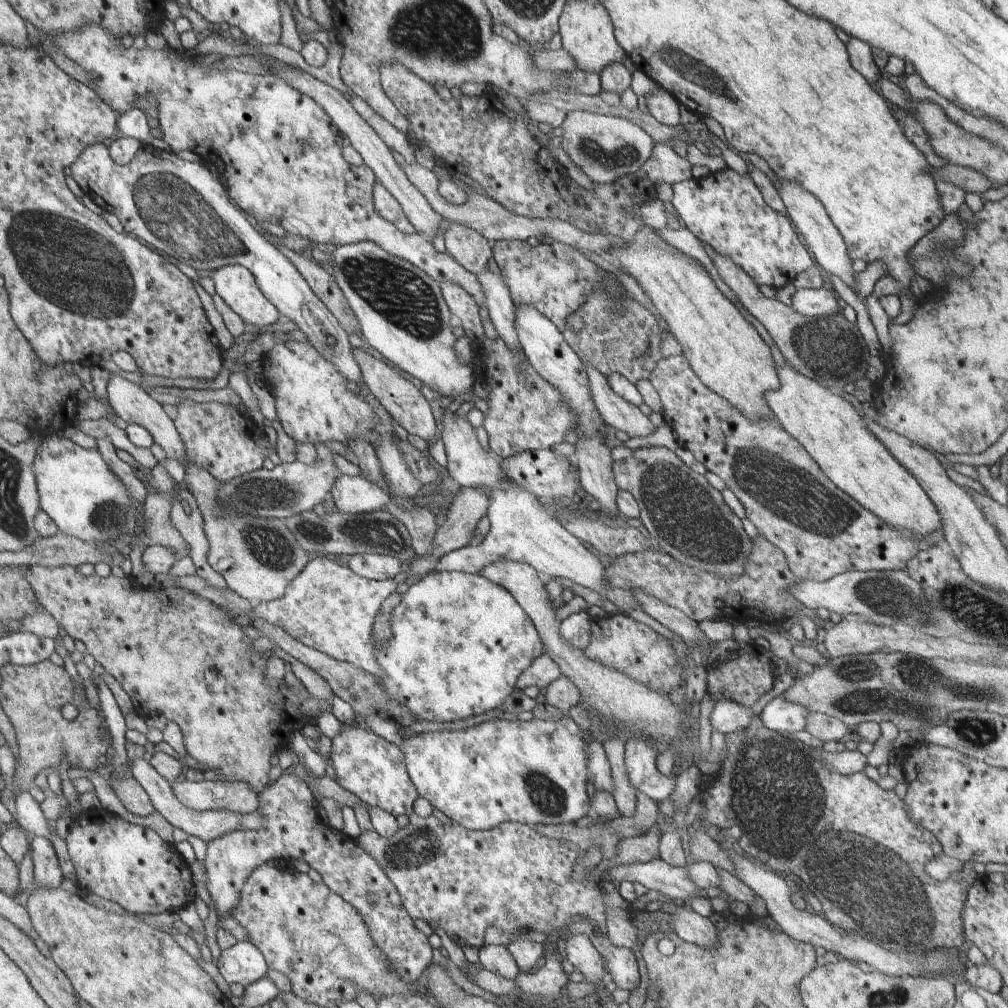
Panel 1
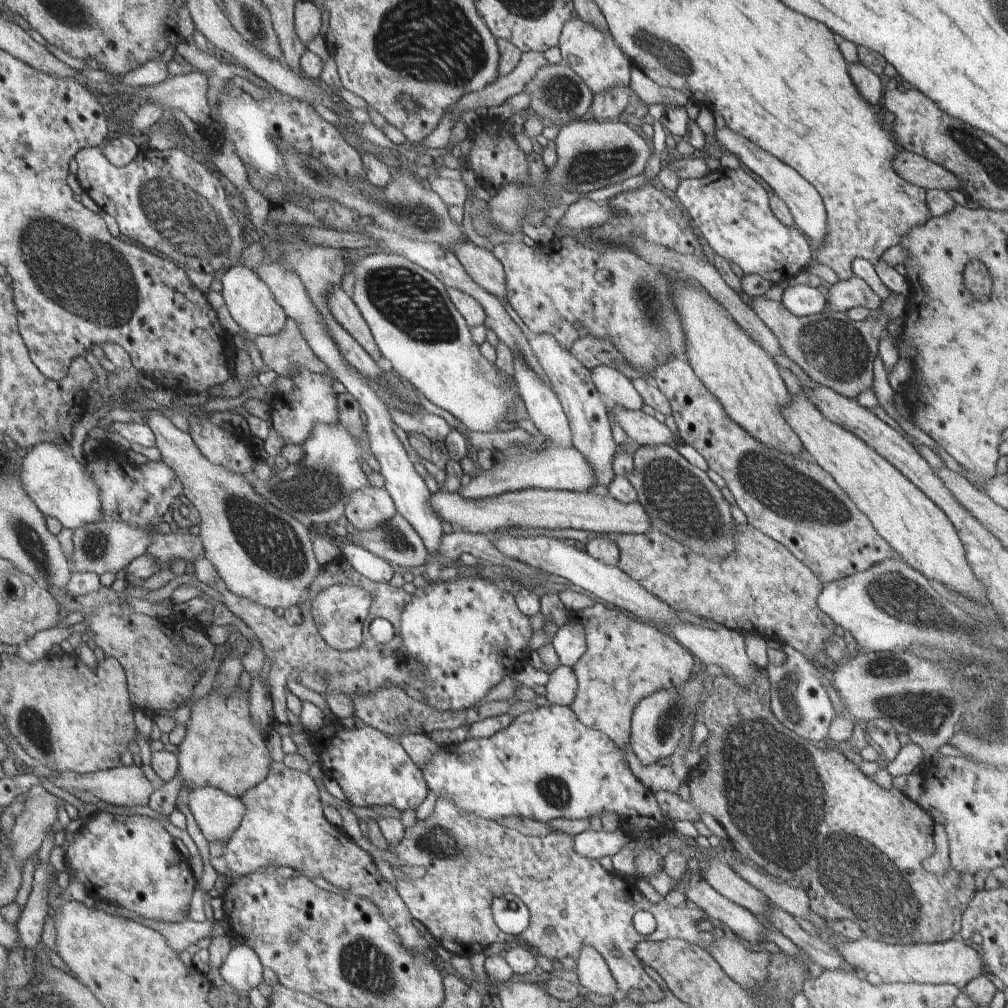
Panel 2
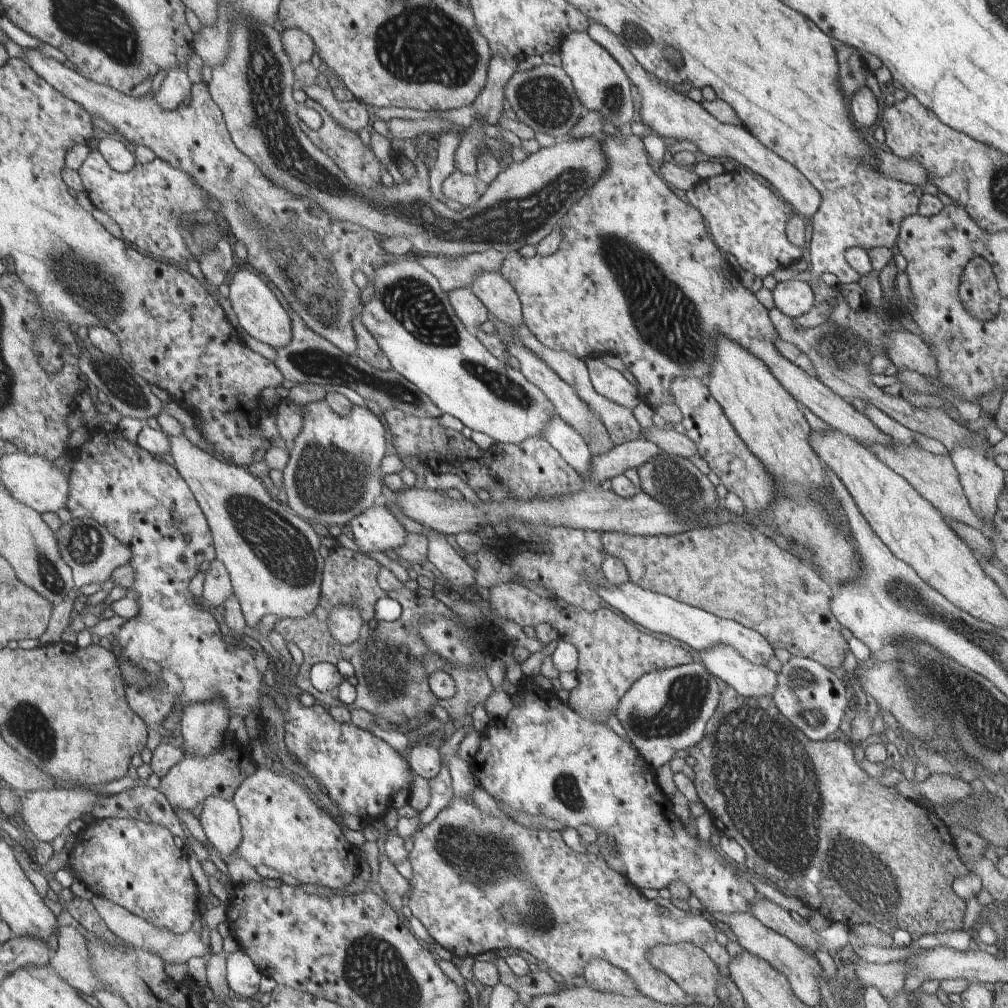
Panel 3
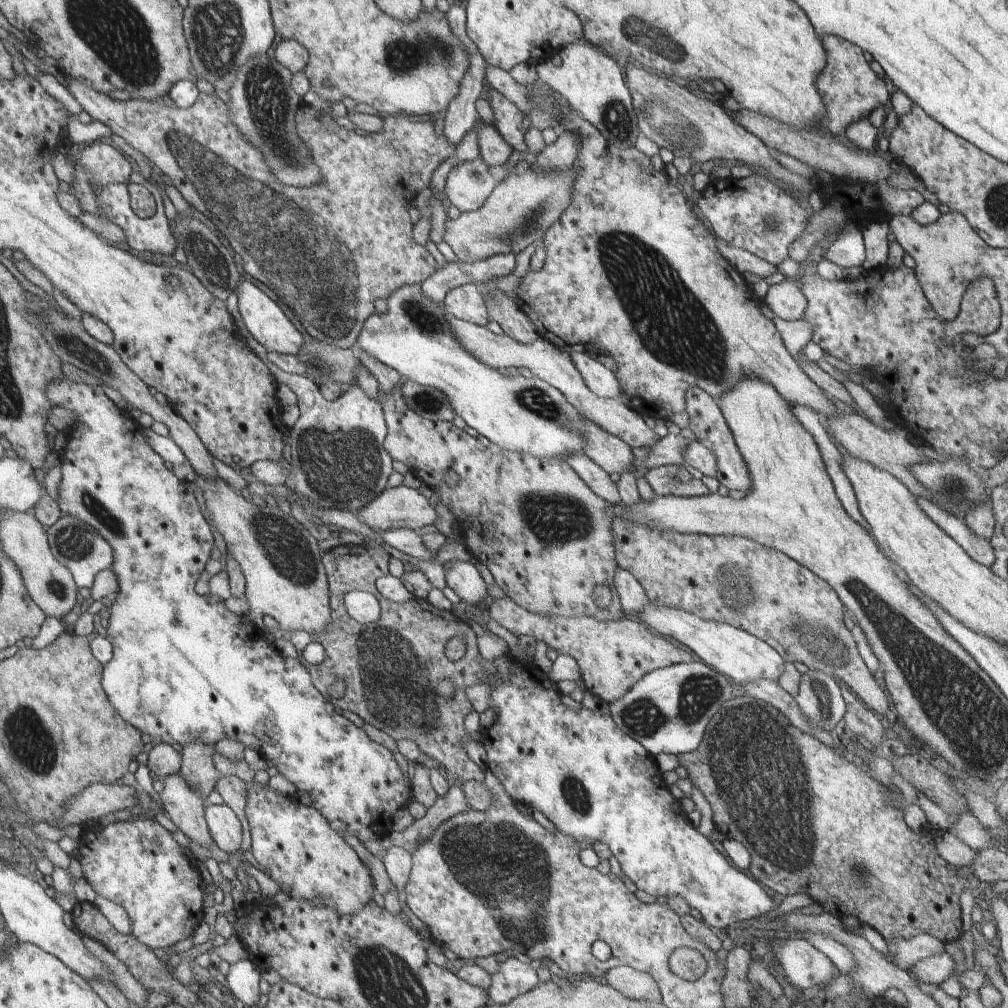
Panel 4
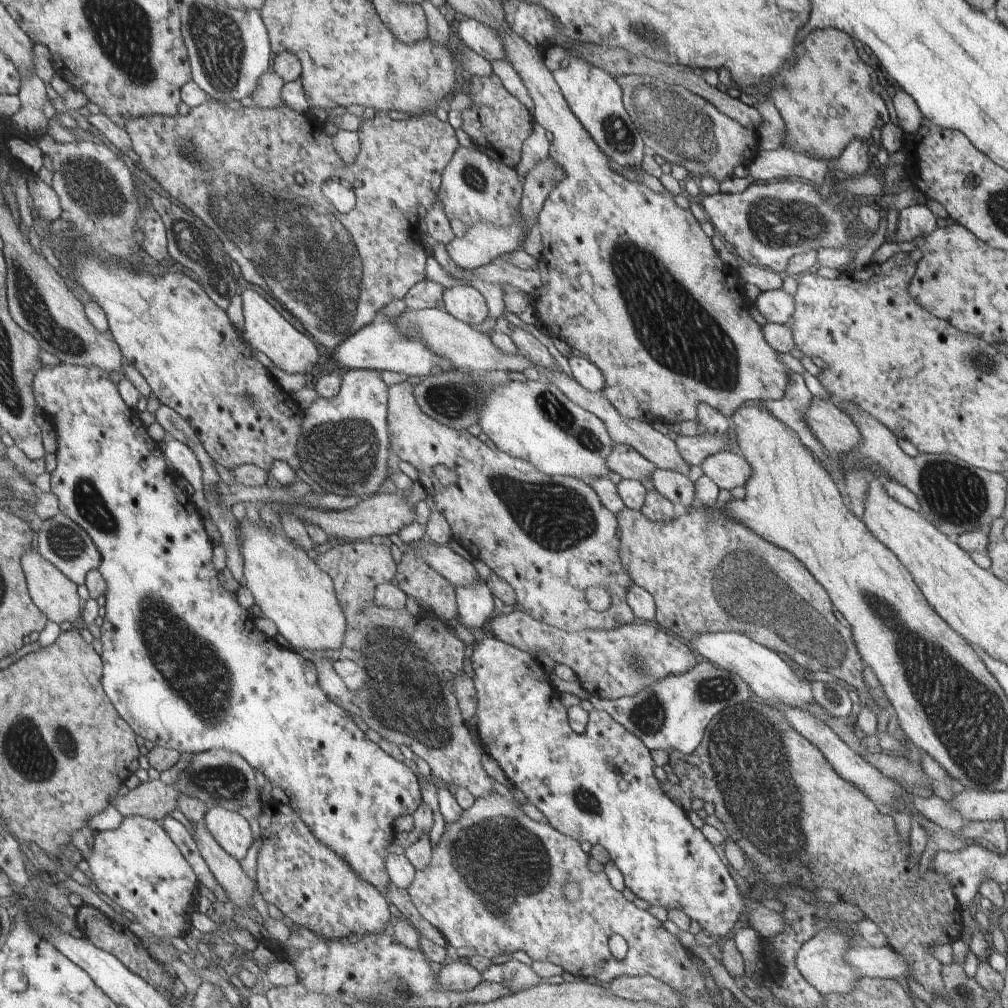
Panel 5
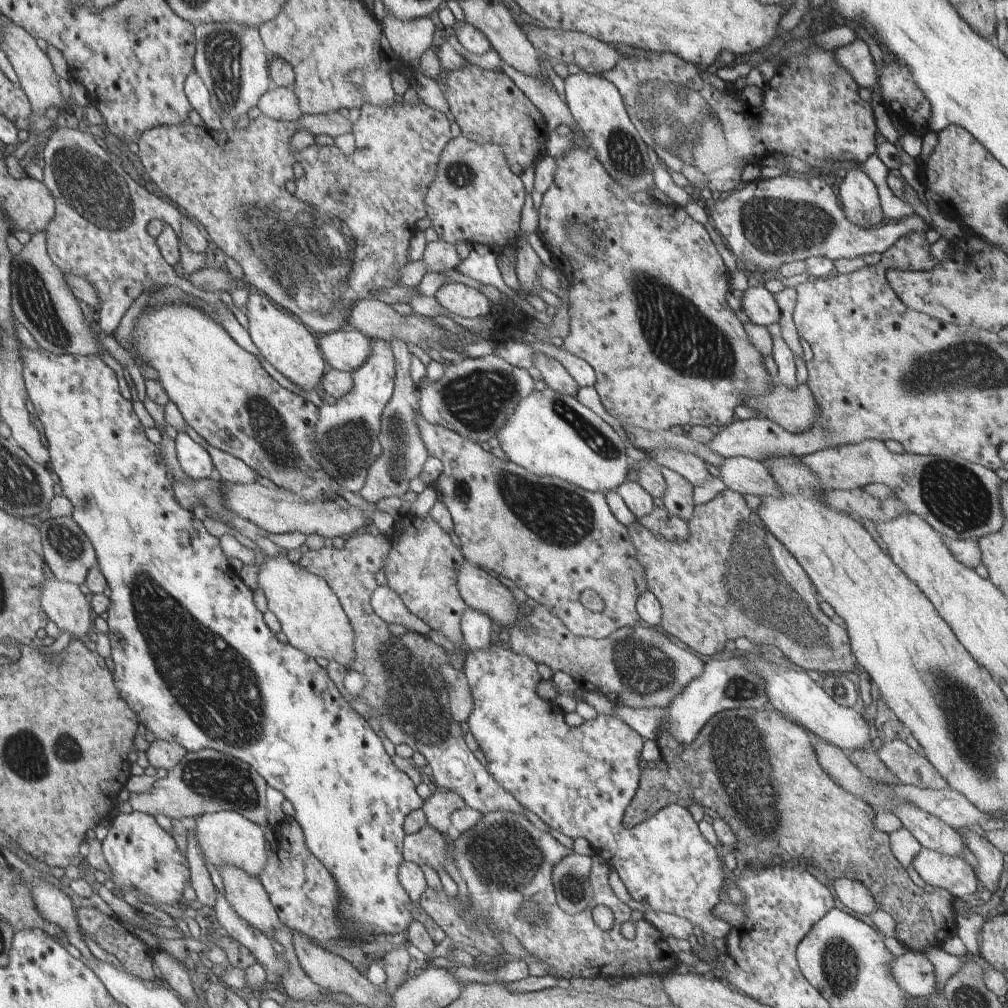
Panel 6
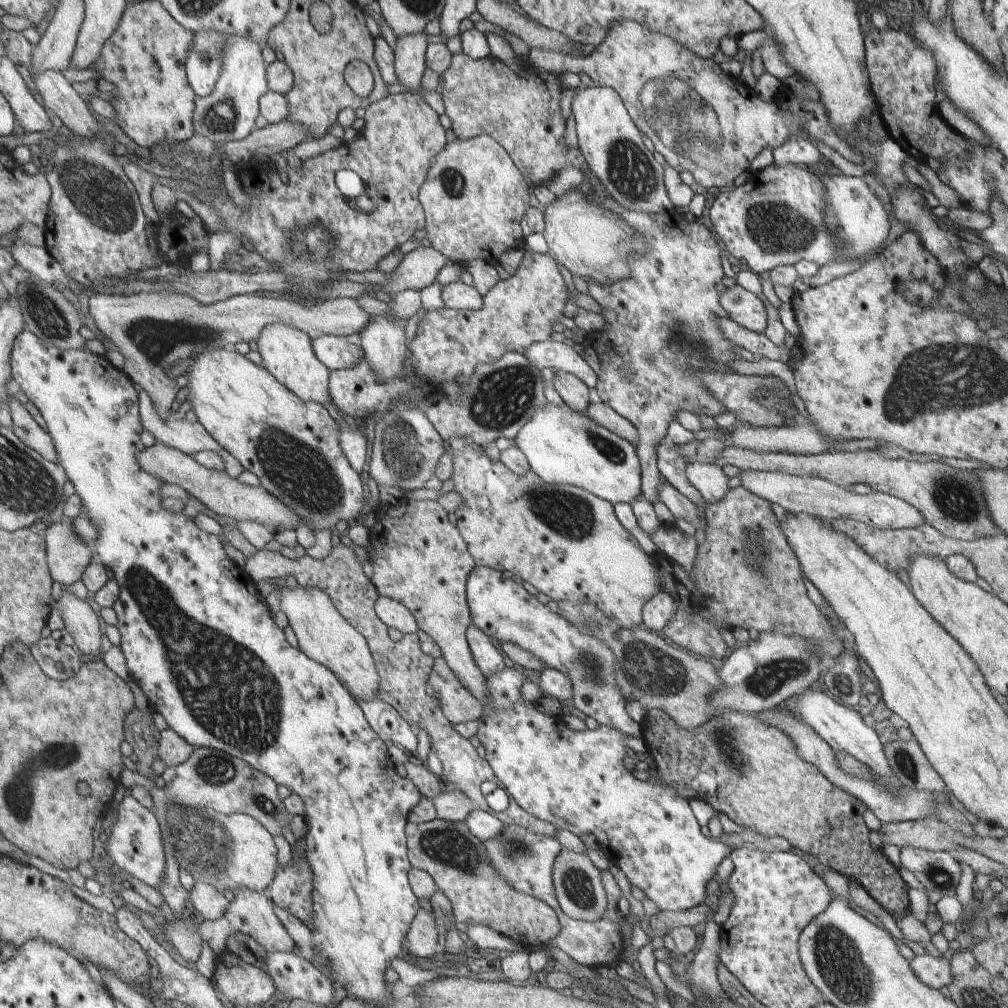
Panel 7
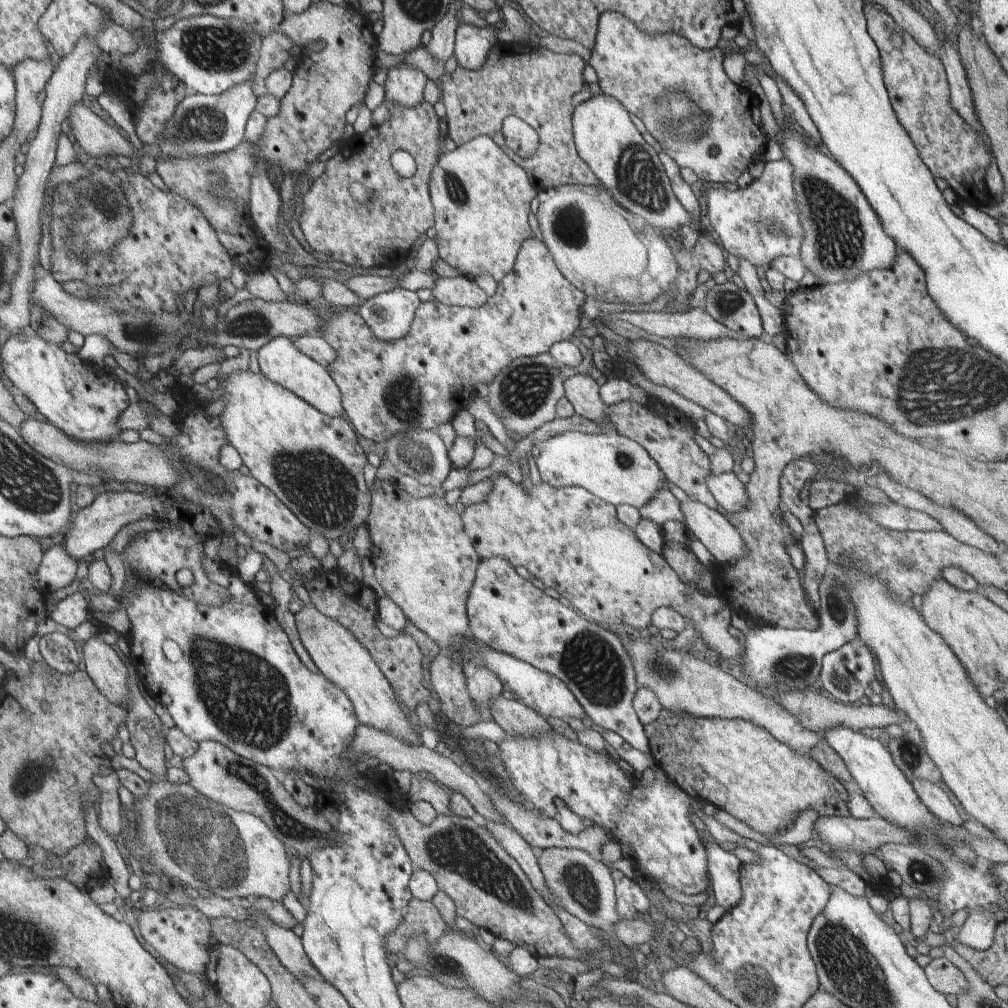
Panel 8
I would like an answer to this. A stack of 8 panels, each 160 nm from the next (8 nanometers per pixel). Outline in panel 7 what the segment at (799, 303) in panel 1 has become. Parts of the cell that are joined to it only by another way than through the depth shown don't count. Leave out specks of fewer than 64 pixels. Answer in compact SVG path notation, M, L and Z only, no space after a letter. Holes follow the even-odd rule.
M736 284L726 292L720 293L720 304L734 322L742 328L758 333L765 333L768 324L766 304L742 286Z

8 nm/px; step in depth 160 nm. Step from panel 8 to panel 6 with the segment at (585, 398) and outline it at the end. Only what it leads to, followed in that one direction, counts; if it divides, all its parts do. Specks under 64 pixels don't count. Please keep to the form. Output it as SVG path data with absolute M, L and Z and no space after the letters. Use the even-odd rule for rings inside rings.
M538 351L533 354L533 366L540 370L543 380L552 390L576 398L580 386L557 360Z

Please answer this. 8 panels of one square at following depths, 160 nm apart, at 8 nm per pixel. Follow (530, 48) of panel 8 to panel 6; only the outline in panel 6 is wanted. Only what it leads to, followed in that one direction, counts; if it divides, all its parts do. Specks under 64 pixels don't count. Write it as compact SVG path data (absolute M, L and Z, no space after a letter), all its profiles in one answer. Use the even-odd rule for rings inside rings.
M472 63L453 69L446 79L446 100L449 110L465 137L476 144L499 144L511 168L522 174L536 165L536 158L546 152L546 122L540 110L516 88L516 84L504 74L482 70Z

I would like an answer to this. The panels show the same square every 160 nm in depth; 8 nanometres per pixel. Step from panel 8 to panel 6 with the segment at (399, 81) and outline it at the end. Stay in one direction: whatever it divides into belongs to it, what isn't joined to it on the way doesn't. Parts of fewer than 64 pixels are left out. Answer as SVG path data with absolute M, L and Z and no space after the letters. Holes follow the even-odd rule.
M388 13L383 25L391 50L406 64L414 66L420 62L432 46L432 32L436 28L428 17L401 21Z

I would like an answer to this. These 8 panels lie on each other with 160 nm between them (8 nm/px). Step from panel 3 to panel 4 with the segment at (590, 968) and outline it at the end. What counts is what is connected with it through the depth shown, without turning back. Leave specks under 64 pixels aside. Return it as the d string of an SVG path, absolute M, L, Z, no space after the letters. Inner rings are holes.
M619 965L611 968L603 982L611 985L629 999L662 1002L661 990L650 973L637 971L629 966Z

